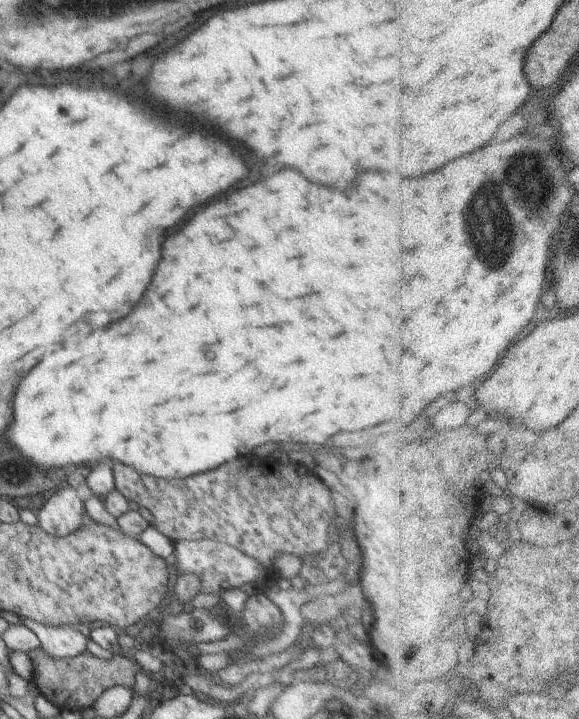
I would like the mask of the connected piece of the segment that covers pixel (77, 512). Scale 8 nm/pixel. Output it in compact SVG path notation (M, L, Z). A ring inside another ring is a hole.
M73 487L60 490L35 512L40 528L52 536L65 537L84 526L85 503Z

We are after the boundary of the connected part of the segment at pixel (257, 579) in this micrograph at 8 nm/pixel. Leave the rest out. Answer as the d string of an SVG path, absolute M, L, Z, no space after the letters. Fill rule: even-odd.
M179 540L174 542L176 558L178 558L178 568L173 566L172 573L194 573L202 578L202 592L223 593L226 590L240 588L242 585L250 583L260 583L265 578L259 560L254 557L242 554L232 545L222 544L220 541L213 540Z

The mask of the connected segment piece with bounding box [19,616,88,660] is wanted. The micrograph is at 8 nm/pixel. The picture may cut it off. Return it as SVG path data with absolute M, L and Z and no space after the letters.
M19 617L22 624L30 628L38 637L43 649L50 657L56 659L72 659L82 654L88 644L88 635L81 631L80 627L64 625L48 626L35 620L26 620Z

